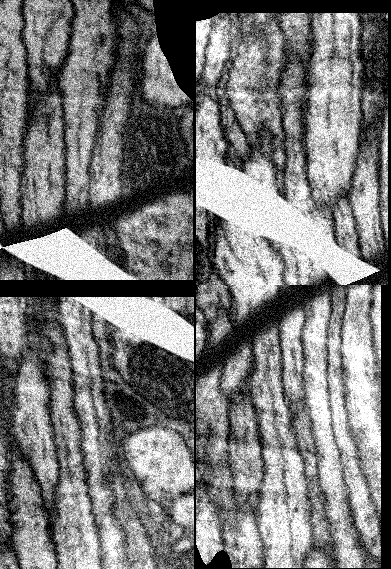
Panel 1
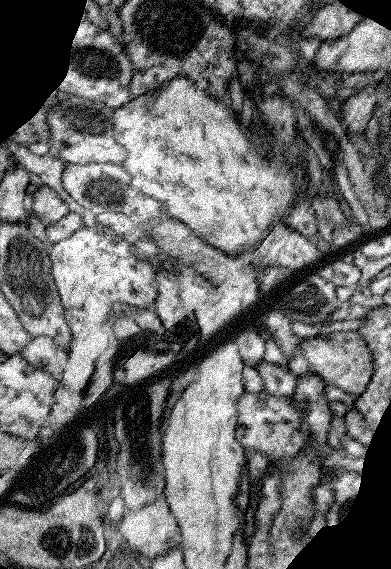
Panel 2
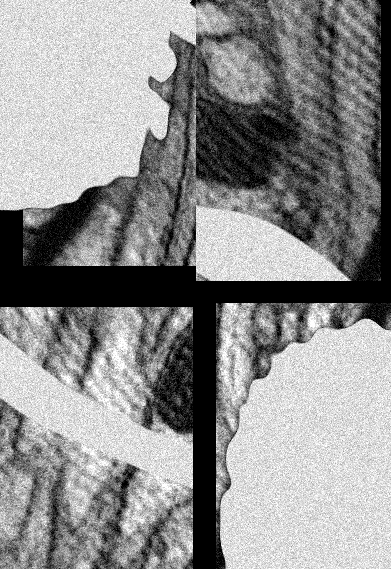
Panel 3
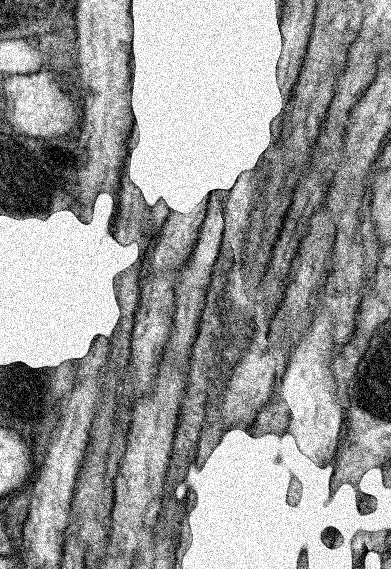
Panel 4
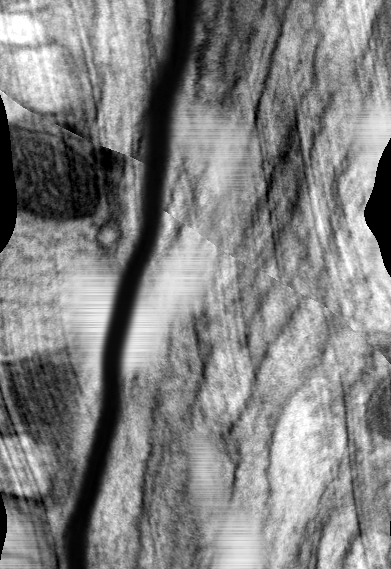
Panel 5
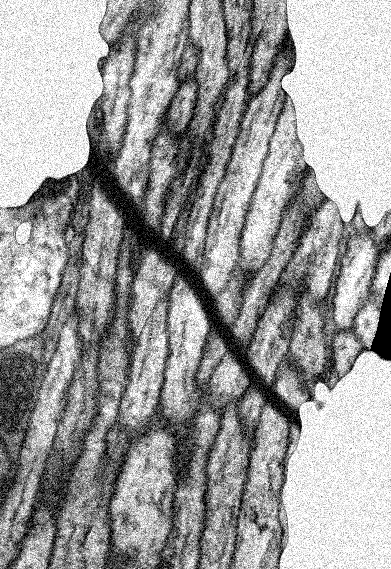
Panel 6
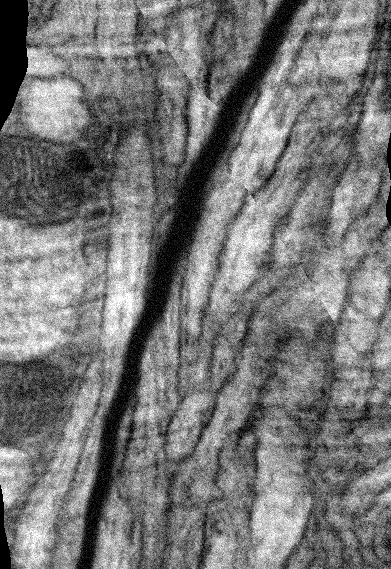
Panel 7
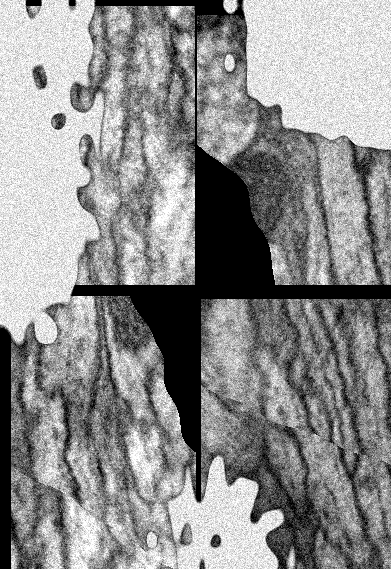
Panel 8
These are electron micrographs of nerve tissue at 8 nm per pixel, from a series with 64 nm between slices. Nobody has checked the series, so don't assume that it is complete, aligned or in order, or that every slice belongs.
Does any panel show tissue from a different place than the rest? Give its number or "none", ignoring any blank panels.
2

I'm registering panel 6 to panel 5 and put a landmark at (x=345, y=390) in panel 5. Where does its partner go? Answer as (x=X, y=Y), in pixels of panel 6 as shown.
(x=318, y=369)

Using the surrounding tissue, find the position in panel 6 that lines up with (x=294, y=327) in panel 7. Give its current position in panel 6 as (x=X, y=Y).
(x=300, y=302)

